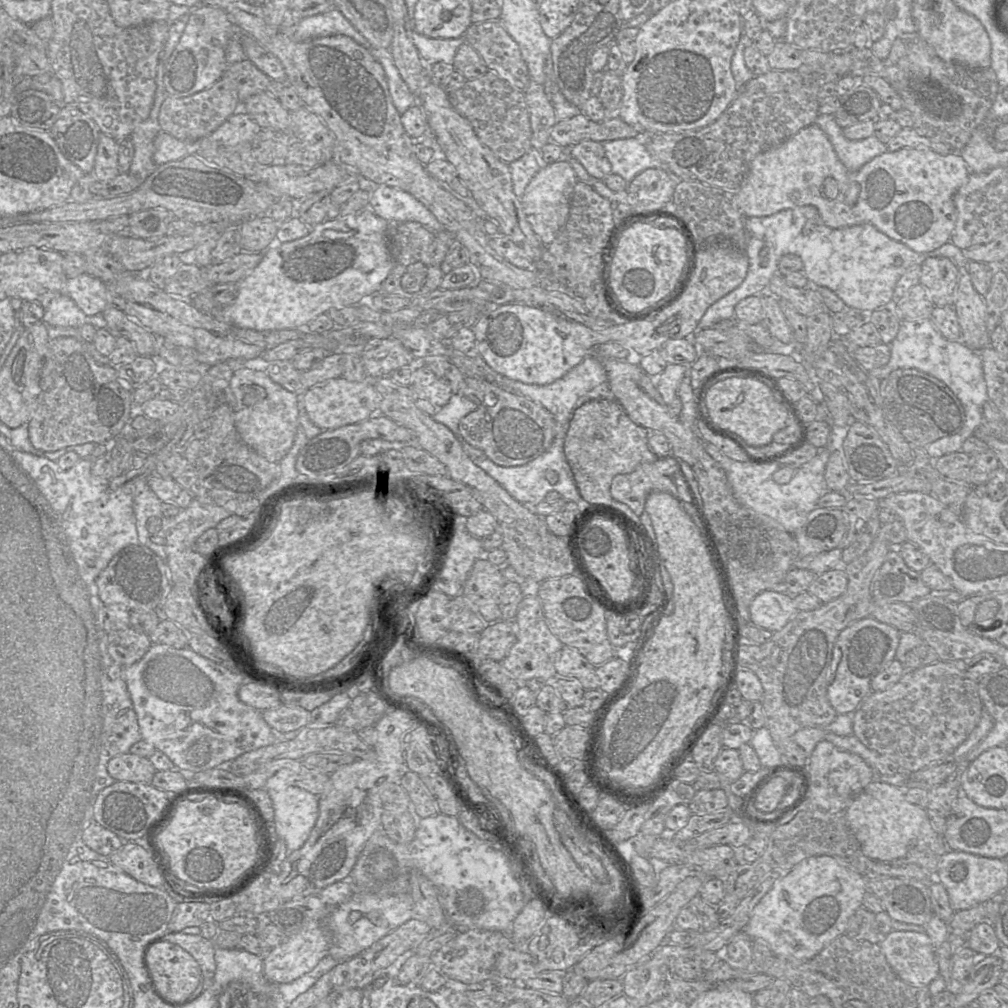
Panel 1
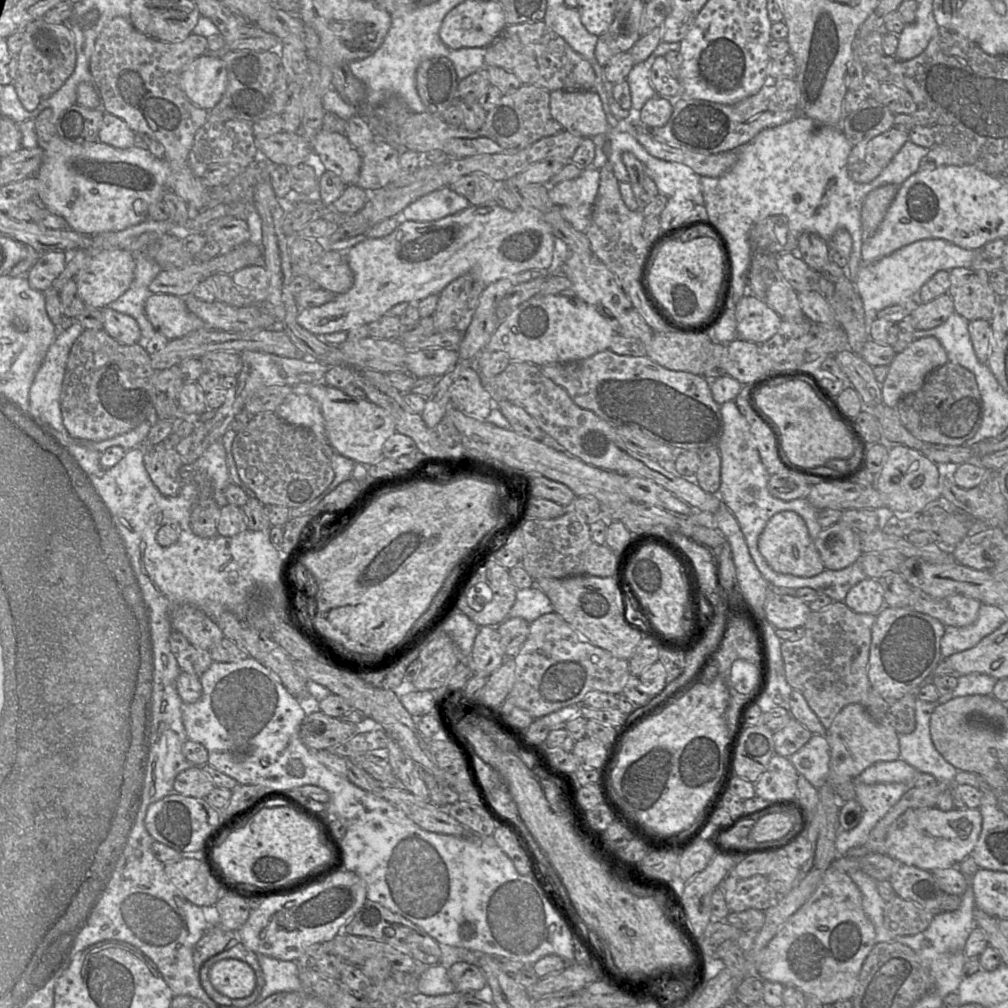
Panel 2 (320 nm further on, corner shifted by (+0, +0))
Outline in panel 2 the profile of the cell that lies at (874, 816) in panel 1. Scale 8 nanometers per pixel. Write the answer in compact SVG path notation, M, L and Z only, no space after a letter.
M936 807L906 811L886 839L886 855L898 863L933 870L957 866L971 855L979 838L982 815L978 808L942 811Z

